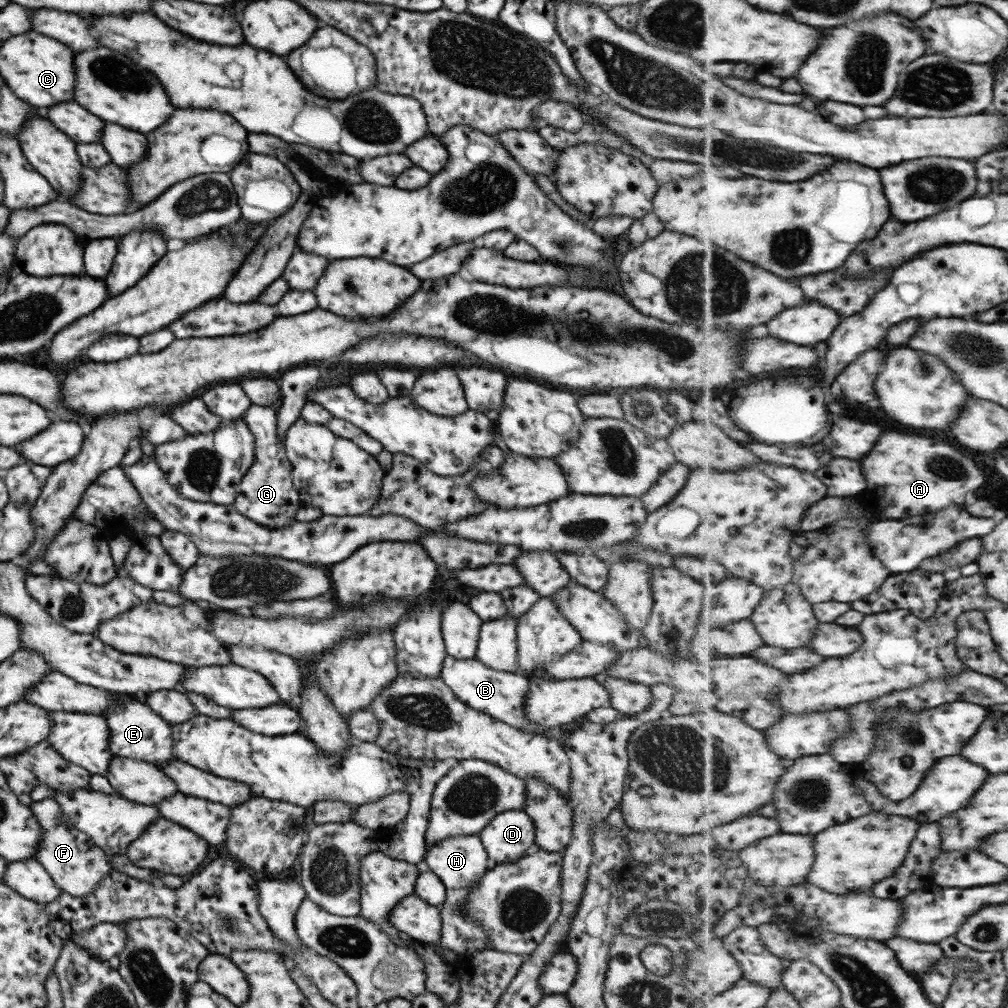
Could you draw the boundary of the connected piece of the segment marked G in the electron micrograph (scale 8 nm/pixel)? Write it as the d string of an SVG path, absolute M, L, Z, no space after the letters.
M251 404L241 419L248 424L250 432L254 434L256 462L252 463L252 467L248 469L237 486L238 491L232 506L239 514L260 526L268 528L291 526L292 522L296 521L296 514L303 504L294 488L291 477L292 465L287 459L285 444L276 431L277 412L274 405Z

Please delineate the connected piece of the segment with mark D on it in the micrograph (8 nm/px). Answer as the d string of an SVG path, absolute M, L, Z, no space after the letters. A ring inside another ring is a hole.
M523 810L497 814L479 832L490 863L504 864L530 855L535 846L532 819Z

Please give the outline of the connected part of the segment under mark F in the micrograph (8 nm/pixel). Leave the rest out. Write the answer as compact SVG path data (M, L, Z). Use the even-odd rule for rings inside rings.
M46 798L40 802L33 802L30 808L38 823L42 825L42 840L35 858L37 862L50 873L56 886L66 894L74 898L92 894L104 876L113 870L110 856L96 846L86 833L74 828L68 822L61 821L62 810L56 800Z

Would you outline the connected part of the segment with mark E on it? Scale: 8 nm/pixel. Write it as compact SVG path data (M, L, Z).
M130 700L128 704L116 704L105 716L110 730L110 747L115 757L149 761L153 765L177 760L174 753L172 726L154 713L142 700Z

